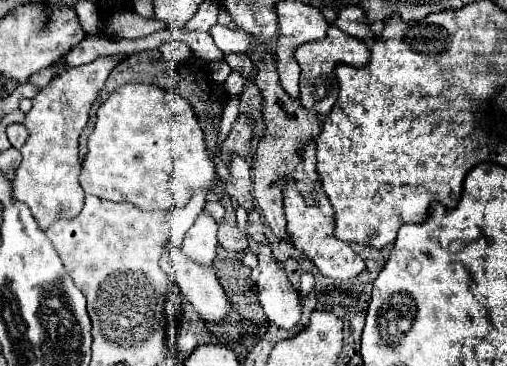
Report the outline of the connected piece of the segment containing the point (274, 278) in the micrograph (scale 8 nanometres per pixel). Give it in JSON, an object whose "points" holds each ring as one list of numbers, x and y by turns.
{"points":[[238,207,235,212,237,226,241,232,246,234,249,242,249,250,255,252,255,254,257,254,257,260,259,260,261,276,259,276,259,282,257,282,257,296,259,296,259,300,261,300,261,306,263,306,267,318,269,318,273,324,277,324,277,326,281,326,281,328,285,328,285,330,291,330,291,328,301,320,301,300,297,298,297,290,291,288,285,270,281,270,281,268,277,266,277,262,275,262,275,258,273,258,273,254,271,254,271,248,269,248,267,244,259,244,259,242,252,240,247,233,248,213,246,210]]}

